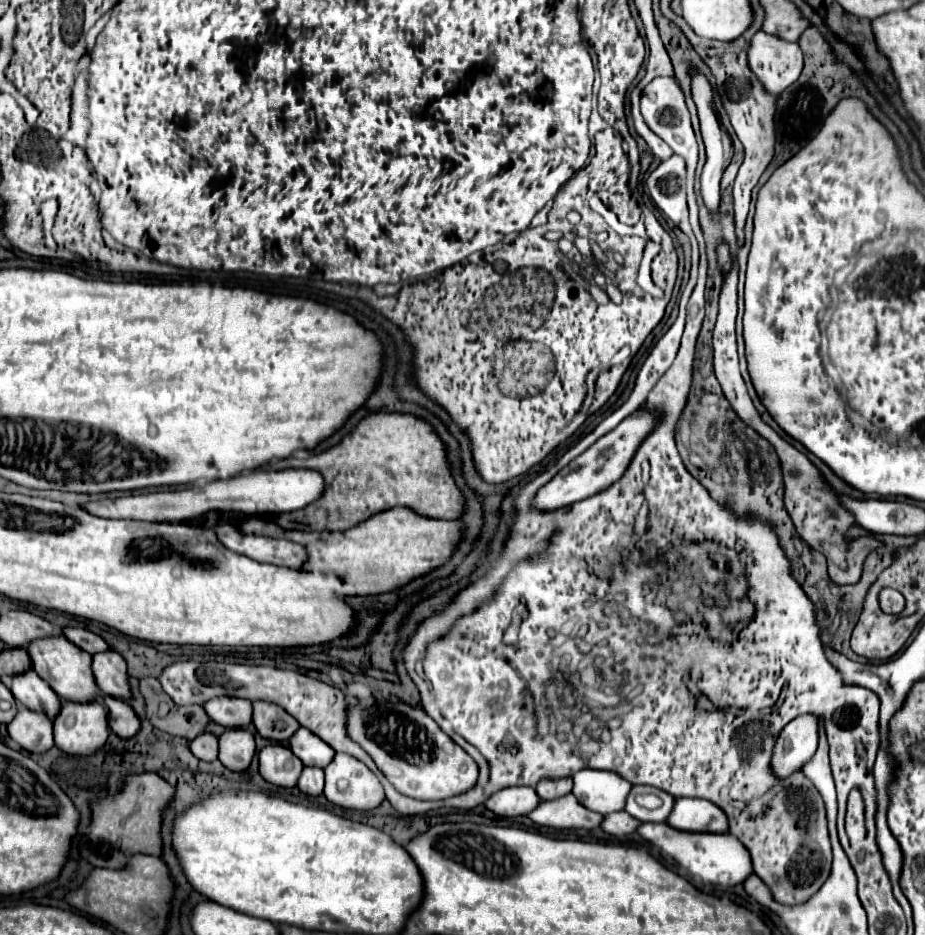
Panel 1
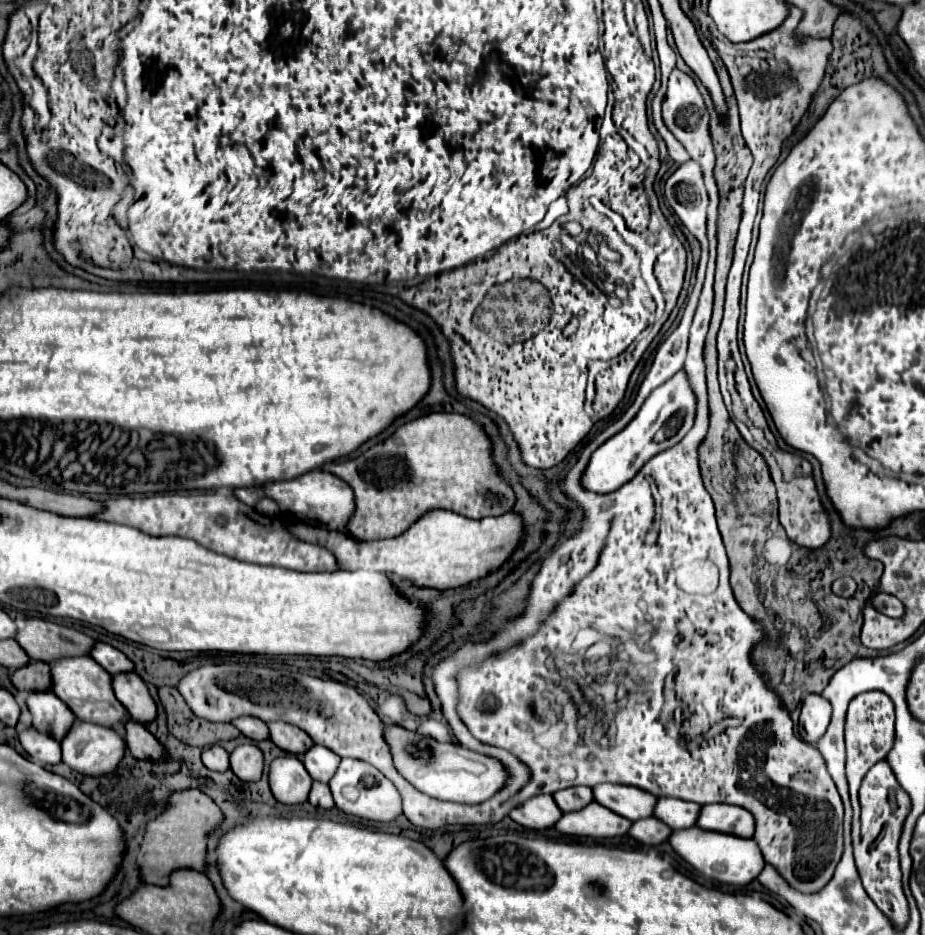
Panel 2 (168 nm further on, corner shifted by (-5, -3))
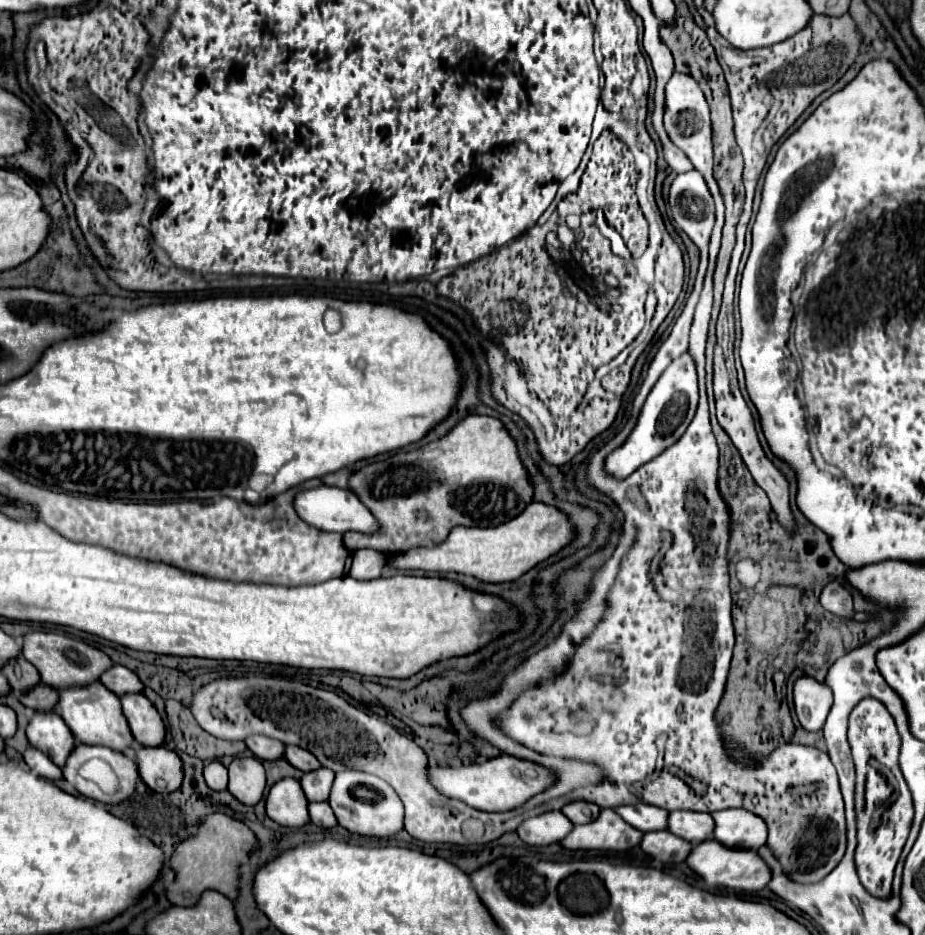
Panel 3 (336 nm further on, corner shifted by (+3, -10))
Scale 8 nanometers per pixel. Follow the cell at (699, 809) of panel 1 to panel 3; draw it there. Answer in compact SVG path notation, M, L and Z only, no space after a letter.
M724 809L712 813L712 817L716 821L714 839L726 847L758 849L762 843L766 843L768 827L764 819L746 809Z

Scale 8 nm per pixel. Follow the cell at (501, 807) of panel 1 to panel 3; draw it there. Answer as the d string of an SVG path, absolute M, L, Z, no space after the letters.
M548 811L544 815L526 819L520 827L518 827L518 835L524 843L528 845L536 845L536 847L544 847L544 845L552 845L558 843L560 839L564 839L564 835L568 835L568 831L572 831L572 823L568 821L568 817L562 811Z

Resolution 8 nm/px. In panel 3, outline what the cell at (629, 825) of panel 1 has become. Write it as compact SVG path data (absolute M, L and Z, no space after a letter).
M652 831L644 835L640 847L662 863L684 863L694 845L672 835L670 831Z

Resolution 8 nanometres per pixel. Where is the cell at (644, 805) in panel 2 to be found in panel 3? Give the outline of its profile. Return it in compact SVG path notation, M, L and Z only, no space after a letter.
M638 803L638 805L616 807L616 811L618 811L618 815L622 815L622 819L628 819L628 823L632 827L640 829L642 833L668 829L668 811L664 811L660 807Z

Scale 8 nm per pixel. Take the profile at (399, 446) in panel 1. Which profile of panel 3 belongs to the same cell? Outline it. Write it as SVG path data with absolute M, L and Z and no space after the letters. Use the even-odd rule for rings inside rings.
M470 415L462 423L458 423L444 439L428 443L416 451L398 451L384 461L372 463L356 471L350 479L350 489L360 497L360 501L376 515L380 521L380 531L374 535L362 533L346 533L344 543L350 551L372 547L384 553L400 553L410 551L420 545L436 545L448 537L452 527L496 527L520 515L534 497L534 487L528 479L528 473L518 457L516 441L504 427L504 423L496 417L488 415ZM418 511L426 511L426 517L418 515ZM514 513L514 515L512 515Z

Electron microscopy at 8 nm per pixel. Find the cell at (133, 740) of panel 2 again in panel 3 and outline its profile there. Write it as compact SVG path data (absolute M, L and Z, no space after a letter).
M142 747L136 751L142 781L156 793L172 793L180 789L184 767L178 753L166 747Z

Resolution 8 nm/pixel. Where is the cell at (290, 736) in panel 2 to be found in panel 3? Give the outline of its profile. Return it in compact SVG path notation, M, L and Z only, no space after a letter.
M292 745L286 747L286 761L290 765L294 765L296 769L304 771L304 773L320 769L320 761L312 753L308 753L308 751L300 749L300 747L292 747Z

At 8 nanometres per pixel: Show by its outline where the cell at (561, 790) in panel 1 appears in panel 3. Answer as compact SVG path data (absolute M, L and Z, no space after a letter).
M576 801L576 803L568 803L562 813L574 823L574 825L584 825L590 823L592 819L596 819L596 815L600 815L600 807L586 803L586 801Z

